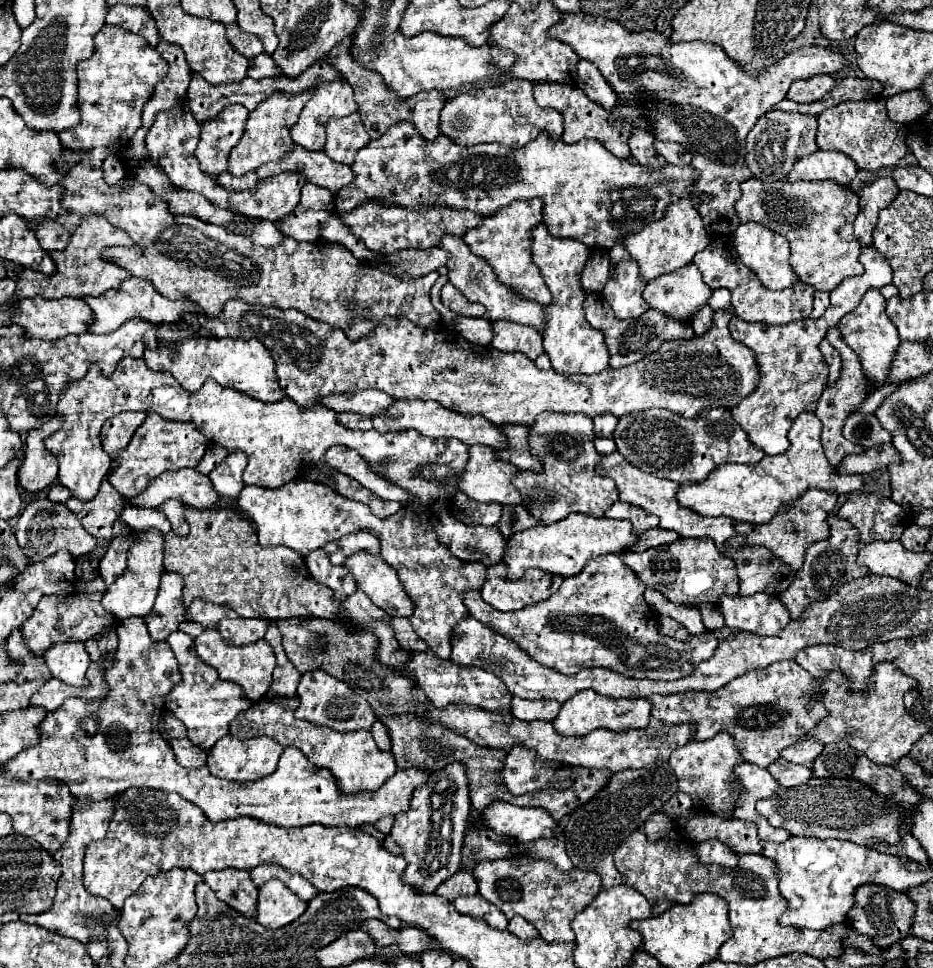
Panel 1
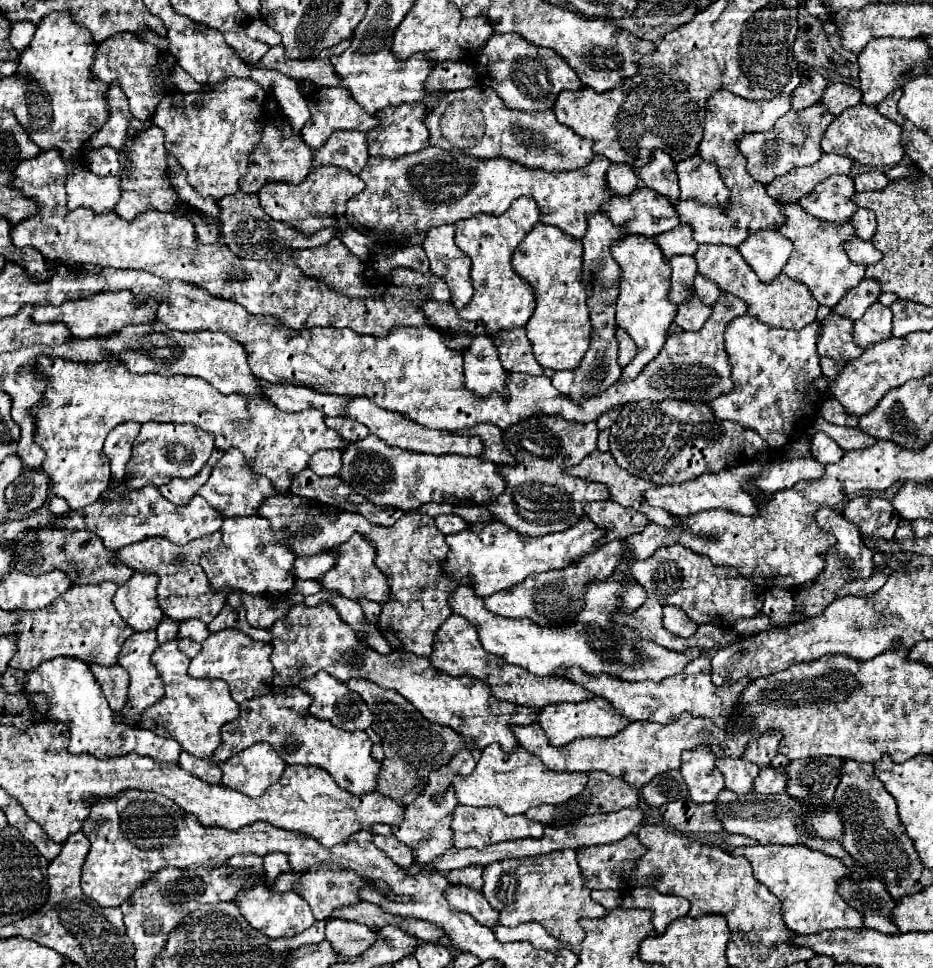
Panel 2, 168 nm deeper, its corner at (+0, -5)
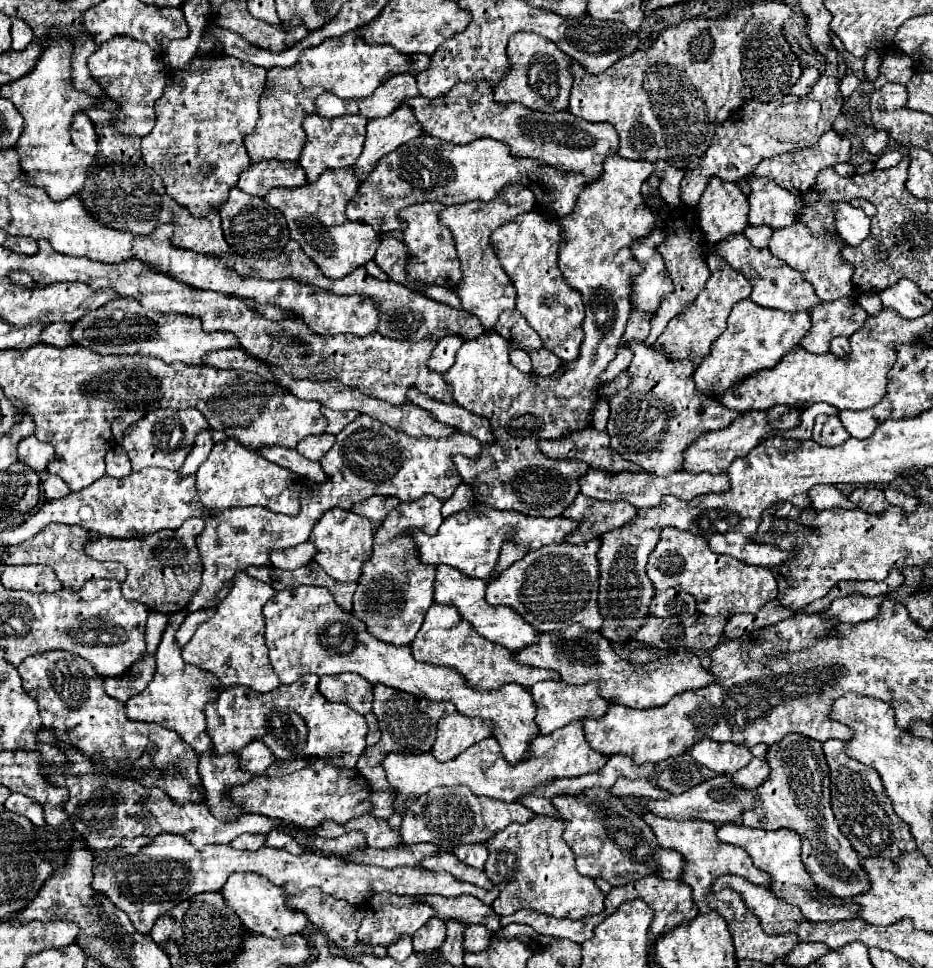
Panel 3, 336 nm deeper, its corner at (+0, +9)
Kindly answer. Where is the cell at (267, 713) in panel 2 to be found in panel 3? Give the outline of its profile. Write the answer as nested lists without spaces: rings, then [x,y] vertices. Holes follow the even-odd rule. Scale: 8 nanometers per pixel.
[[[305,674],[293,684],[281,684],[267,694],[255,694],[247,686],[229,686],[221,696],[207,704],[207,734],[215,754],[235,754],[251,740],[263,740],[277,760],[295,760],[319,756],[327,764],[339,768],[355,768],[367,744],[367,722],[363,714],[345,704],[327,702],[317,690],[319,676]]]

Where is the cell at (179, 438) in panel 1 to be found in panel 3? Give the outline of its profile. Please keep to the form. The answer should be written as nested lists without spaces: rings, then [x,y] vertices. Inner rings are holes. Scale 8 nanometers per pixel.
[[[195,408],[189,410],[151,410],[147,412],[139,422],[135,422],[121,446],[127,452],[133,470],[141,470],[147,466],[157,466],[157,468],[167,468],[167,470],[179,470],[181,464],[185,462],[187,454],[191,452],[191,446],[195,444],[195,436],[203,430],[209,430],[207,418]]]

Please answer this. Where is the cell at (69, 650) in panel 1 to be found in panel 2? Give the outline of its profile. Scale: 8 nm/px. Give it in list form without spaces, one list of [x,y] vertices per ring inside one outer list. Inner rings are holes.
[[[55,658],[55,660],[43,662],[39,668],[35,668],[35,672],[27,672],[23,692],[25,694],[45,694],[47,704],[49,704],[45,720],[69,724],[69,730],[71,730],[69,752],[71,754],[85,752],[95,758],[109,758],[109,756],[125,756],[129,752],[137,752],[157,762],[169,762],[169,764],[179,762],[179,756],[183,750],[177,740],[153,736],[153,732],[149,730],[133,728],[125,722],[115,720],[115,712],[109,708],[97,680],[93,678],[89,666],[83,664],[81,660]]]

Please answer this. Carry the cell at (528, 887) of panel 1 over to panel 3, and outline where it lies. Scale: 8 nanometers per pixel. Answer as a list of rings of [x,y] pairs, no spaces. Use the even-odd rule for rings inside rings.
[[[535,816],[527,824],[511,824],[505,830],[497,832],[491,842],[487,842],[489,848],[489,858],[485,864],[485,874],[487,878],[495,884],[499,890],[499,896],[491,904],[495,914],[499,916],[509,916],[521,908],[531,908],[555,918],[569,918],[569,920],[579,920],[591,914],[603,912],[603,900],[605,894],[597,888],[593,878],[581,876],[575,870],[575,856],[571,854],[571,848],[563,840],[563,820],[551,818],[551,816]]]

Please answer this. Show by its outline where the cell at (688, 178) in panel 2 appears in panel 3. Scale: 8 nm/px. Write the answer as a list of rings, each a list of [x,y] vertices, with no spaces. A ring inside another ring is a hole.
[[[719,178],[709,180],[697,206],[701,212],[699,226],[711,244],[727,234],[743,232],[747,226],[749,202],[747,196],[739,192],[737,182],[719,182]]]

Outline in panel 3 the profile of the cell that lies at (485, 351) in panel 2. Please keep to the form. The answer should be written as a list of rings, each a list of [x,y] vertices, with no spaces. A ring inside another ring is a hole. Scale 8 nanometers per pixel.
[[[615,154],[615,158],[607,158],[603,162],[603,174],[599,176],[599,182],[591,182],[579,198],[573,208],[573,212],[565,218],[561,218],[563,226],[563,244],[559,250],[559,268],[563,276],[567,278],[569,286],[581,292],[583,304],[585,304],[585,320],[583,320],[583,332],[585,338],[581,342],[581,354],[575,362],[565,364],[563,374],[559,376],[539,376],[535,372],[523,374],[517,370],[509,360],[509,344],[505,338],[501,338],[495,330],[485,330],[479,338],[465,340],[463,346],[457,352],[455,364],[447,370],[445,378],[453,386],[453,400],[471,410],[473,414],[485,416],[491,422],[491,430],[495,436],[495,444],[483,446],[481,458],[471,460],[467,464],[465,456],[453,456],[453,462],[459,470],[459,476],[465,484],[469,484],[475,492],[475,498],[483,504],[489,504],[497,510],[515,510],[527,516],[543,516],[553,518],[561,516],[567,506],[575,500],[579,494],[579,478],[589,470],[583,468],[583,462],[561,462],[547,458],[539,450],[541,438],[561,438],[561,434],[569,434],[575,430],[583,430],[591,424],[591,416],[595,410],[595,402],[599,400],[597,388],[599,388],[599,374],[605,372],[607,364],[615,358],[617,346],[621,342],[627,318],[631,314],[629,294],[631,294],[631,276],[639,274],[641,266],[635,262],[633,254],[629,252],[629,246],[633,240],[647,236],[653,226],[657,224],[657,212],[649,210],[641,196],[641,184],[651,176],[653,164],[643,160],[623,160]]]

